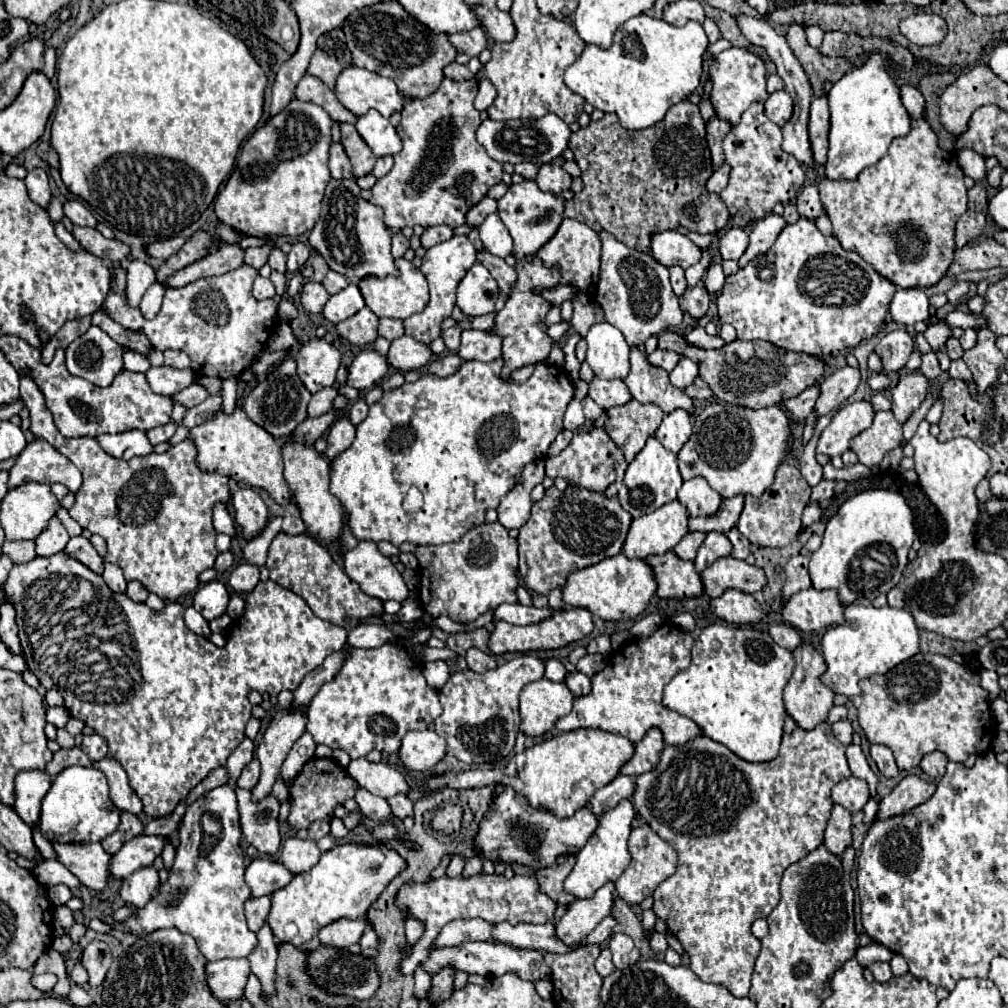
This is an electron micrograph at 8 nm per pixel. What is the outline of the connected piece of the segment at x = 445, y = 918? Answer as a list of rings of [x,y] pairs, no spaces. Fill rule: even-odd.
[[[478,873],[472,877],[438,877],[430,881],[408,881],[400,887],[396,895],[396,907],[406,917],[412,917],[424,925],[424,935],[418,939],[418,943],[412,947],[410,955],[402,961],[402,973],[412,975],[414,969],[426,961],[438,933],[442,927],[454,919],[484,919],[492,925],[508,921],[510,925],[518,923],[548,923],[554,921],[556,901],[550,899],[546,893],[540,891],[538,881],[532,875],[514,875],[512,879],[506,879],[504,875],[486,875]]]

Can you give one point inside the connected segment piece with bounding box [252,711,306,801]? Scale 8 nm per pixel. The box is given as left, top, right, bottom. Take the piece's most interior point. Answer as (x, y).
(285, 728)

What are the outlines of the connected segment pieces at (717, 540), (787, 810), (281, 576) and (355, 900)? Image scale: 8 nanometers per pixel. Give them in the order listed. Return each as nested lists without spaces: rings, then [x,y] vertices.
[[[708,533],[704,543],[700,545],[698,549],[698,555],[694,559],[694,565],[696,565],[696,571],[702,573],[708,565],[712,565],[716,559],[720,557],[726,557],[732,553],[732,543],[728,541],[728,537],[724,533]]]
[[[820,723],[814,729],[802,729],[796,727],[792,733],[784,733],[782,737],[782,747],[776,759],[766,761],[766,763],[748,763],[744,759],[740,759],[738,755],[734,755],[730,749],[726,749],[724,745],[712,741],[706,735],[698,735],[696,739],[688,741],[682,747],[676,745],[666,745],[662,751],[662,759],[660,763],[654,767],[654,771],[642,773],[634,779],[636,787],[634,787],[634,795],[632,795],[632,803],[636,807],[636,813],[646,819],[646,823],[662,837],[666,839],[670,845],[674,845],[674,849],[678,851],[678,867],[676,873],[672,877],[668,877],[666,881],[662,881],[656,891],[654,891],[654,913],[658,917],[662,917],[668,925],[668,931],[672,935],[676,935],[682,943],[682,947],[688,951],[690,955],[690,969],[706,983],[716,983],[726,987],[734,997],[748,997],[750,991],[750,979],[752,979],[752,971],[754,971],[754,963],[756,957],[760,953],[760,941],[752,935],[750,927],[754,923],[754,919],[758,917],[768,917],[772,913],[772,909],[778,905],[780,901],[780,881],[784,871],[800,861],[802,857],[806,857],[810,851],[814,851],[816,847],[820,847],[824,843],[824,829],[832,811],[832,797],[830,797],[830,789],[832,785],[836,785],[840,779],[850,777],[850,769],[844,757],[846,747],[834,737],[830,723]]]
[[[278,533],[268,551],[268,571],[274,583],[300,595],[316,613],[316,617],[340,625],[346,631],[360,625],[360,621],[364,621],[366,617],[382,613],[382,601],[366,597],[362,589],[358,589],[358,585],[350,581],[350,577],[346,577],[344,569],[334,563],[330,553],[308,535]]]
[[[344,843],[322,853],[320,861],[306,873],[296,875],[284,889],[272,893],[272,909],[268,925],[274,935],[294,947],[304,947],[318,931],[340,917],[360,919],[368,913],[372,903],[380,897],[386,885],[406,867],[406,861],[384,845]]]

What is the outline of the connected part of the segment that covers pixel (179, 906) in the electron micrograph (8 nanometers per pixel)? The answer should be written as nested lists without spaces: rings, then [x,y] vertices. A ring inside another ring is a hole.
[[[222,785],[222,787],[208,791],[206,795],[198,797],[194,803],[190,803],[186,807],[184,817],[182,817],[182,823],[180,823],[180,829],[178,829],[178,839],[180,839],[180,843],[178,843],[178,849],[176,849],[176,857],[174,857],[174,865],[170,869],[168,881],[158,883],[150,901],[144,907],[140,907],[140,909],[132,907],[132,915],[124,921],[126,933],[128,935],[140,935],[140,933],[152,933],[152,931],[158,931],[158,929],[176,927],[180,933],[192,935],[196,939],[200,953],[208,961],[216,961],[216,959],[224,959],[224,957],[246,957],[254,949],[258,939],[256,939],[256,933],[252,933],[248,929],[246,915],[244,915],[244,903],[250,899],[250,887],[244,881],[246,865],[244,865],[242,833],[240,833],[240,823],[238,823],[238,801],[236,801],[234,789],[228,787],[228,785]],[[204,813],[216,817],[216,821],[220,823],[220,835],[222,837],[216,841],[216,845],[212,847],[212,851],[206,857],[200,857]]]

